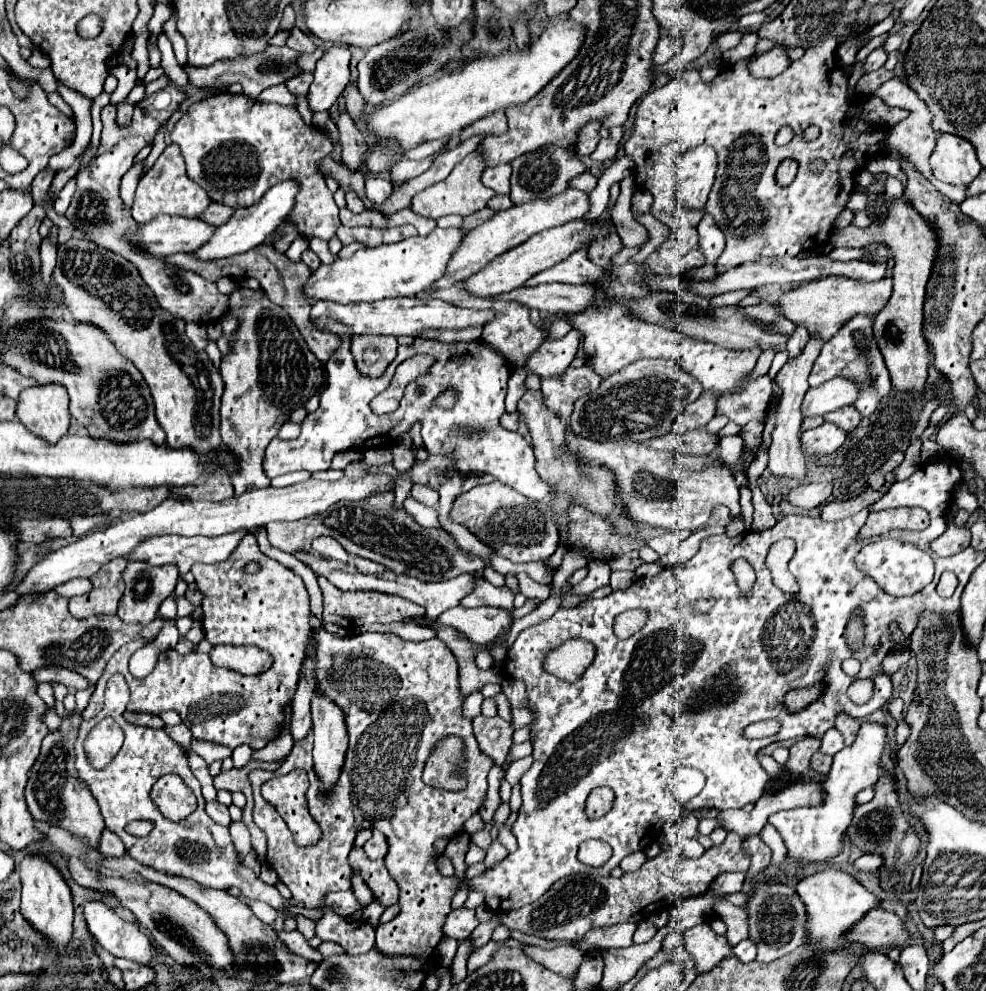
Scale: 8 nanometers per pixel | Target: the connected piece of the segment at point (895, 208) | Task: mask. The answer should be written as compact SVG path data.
M894 201L884 223L874 223L869 227L849 225L836 228L830 237L832 247L866 247L872 243L886 243L894 255L894 293L886 307L874 319L874 339L884 355L886 367L892 377L892 385L900 393L912 393L914 399L920 399L926 391L926 377L928 377L928 361L930 361L930 347L922 333L924 321L924 295L928 275L932 271L932 261L936 259L938 243L936 243L936 229L932 229L926 219L914 211L906 201Z

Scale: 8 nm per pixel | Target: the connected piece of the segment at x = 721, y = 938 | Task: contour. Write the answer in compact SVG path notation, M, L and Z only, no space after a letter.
M708 923L696 925L684 933L684 948L694 957L698 973L710 971L722 959L734 955L726 935L714 933Z

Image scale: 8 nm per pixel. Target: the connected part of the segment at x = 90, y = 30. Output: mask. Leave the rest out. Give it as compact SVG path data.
M86 15L80 23L78 23L78 29L80 29L80 37L84 39L94 39L100 29L104 27L104 19L100 15Z

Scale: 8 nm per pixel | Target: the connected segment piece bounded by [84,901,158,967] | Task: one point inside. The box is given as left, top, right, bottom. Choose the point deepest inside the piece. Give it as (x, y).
(122, 938)

